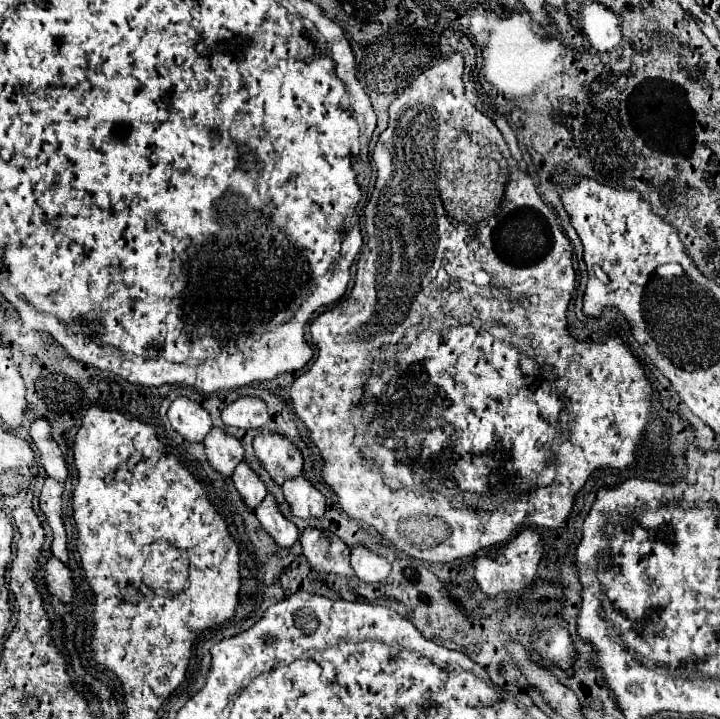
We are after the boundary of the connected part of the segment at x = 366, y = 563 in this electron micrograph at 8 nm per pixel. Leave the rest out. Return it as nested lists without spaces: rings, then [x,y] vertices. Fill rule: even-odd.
[[[359,543],[351,547],[351,567],[355,569],[355,575],[367,583],[385,581],[391,571],[391,565],[383,555]]]

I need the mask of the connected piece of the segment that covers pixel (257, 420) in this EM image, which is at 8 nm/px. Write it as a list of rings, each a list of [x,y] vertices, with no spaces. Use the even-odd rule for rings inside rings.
[[[243,395],[223,409],[221,419],[229,427],[263,429],[269,421],[269,413],[267,413],[267,405],[263,399]]]

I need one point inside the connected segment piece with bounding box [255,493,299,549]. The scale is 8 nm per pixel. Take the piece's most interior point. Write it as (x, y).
(282, 530)

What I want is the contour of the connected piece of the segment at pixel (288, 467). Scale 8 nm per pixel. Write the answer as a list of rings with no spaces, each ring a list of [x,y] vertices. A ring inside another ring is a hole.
[[[259,431],[253,439],[253,447],[265,471],[279,485],[287,481],[287,477],[297,477],[303,471],[301,451],[281,433]]]

